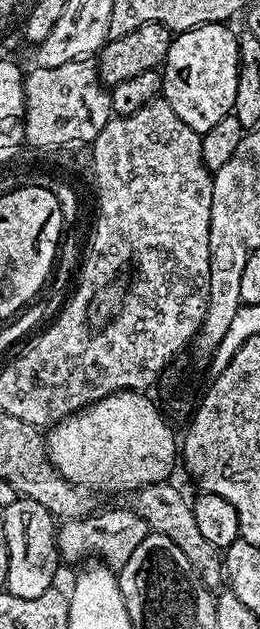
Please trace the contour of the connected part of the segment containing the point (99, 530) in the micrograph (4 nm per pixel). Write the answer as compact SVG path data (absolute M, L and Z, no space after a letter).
M124 506L124 508L112 508L109 512L98 512L78 520L63 521L57 527L56 548L65 565L76 563L79 565L92 557L107 564L109 568L118 570L122 566L126 566L126 562L130 562L130 554L134 554L134 550L138 550L142 538L150 535L147 522L137 512L133 512L131 507Z

